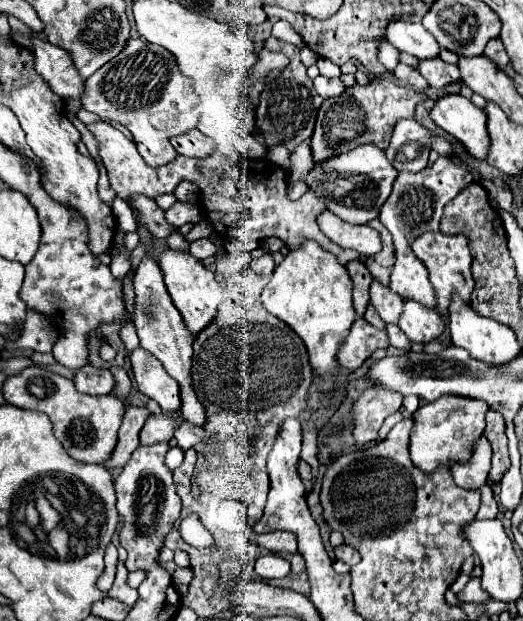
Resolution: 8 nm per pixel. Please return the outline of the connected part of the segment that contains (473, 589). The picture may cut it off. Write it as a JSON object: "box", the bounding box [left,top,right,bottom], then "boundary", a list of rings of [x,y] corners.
{"box":[458,578,490,602],"boundary":[[[472,578],[468,582],[468,586],[464,588],[464,592],[458,594],[460,602],[486,602],[488,598],[490,598],[488,592],[482,592],[482,588],[480,588],[480,580],[478,578]]]}

